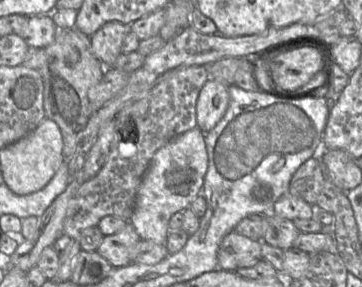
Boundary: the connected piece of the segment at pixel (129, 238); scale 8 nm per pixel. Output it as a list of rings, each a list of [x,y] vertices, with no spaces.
[[[127,222],[120,232],[104,236],[103,241],[96,251],[113,268],[124,267],[132,263],[131,252],[140,239],[134,226],[130,222]]]

